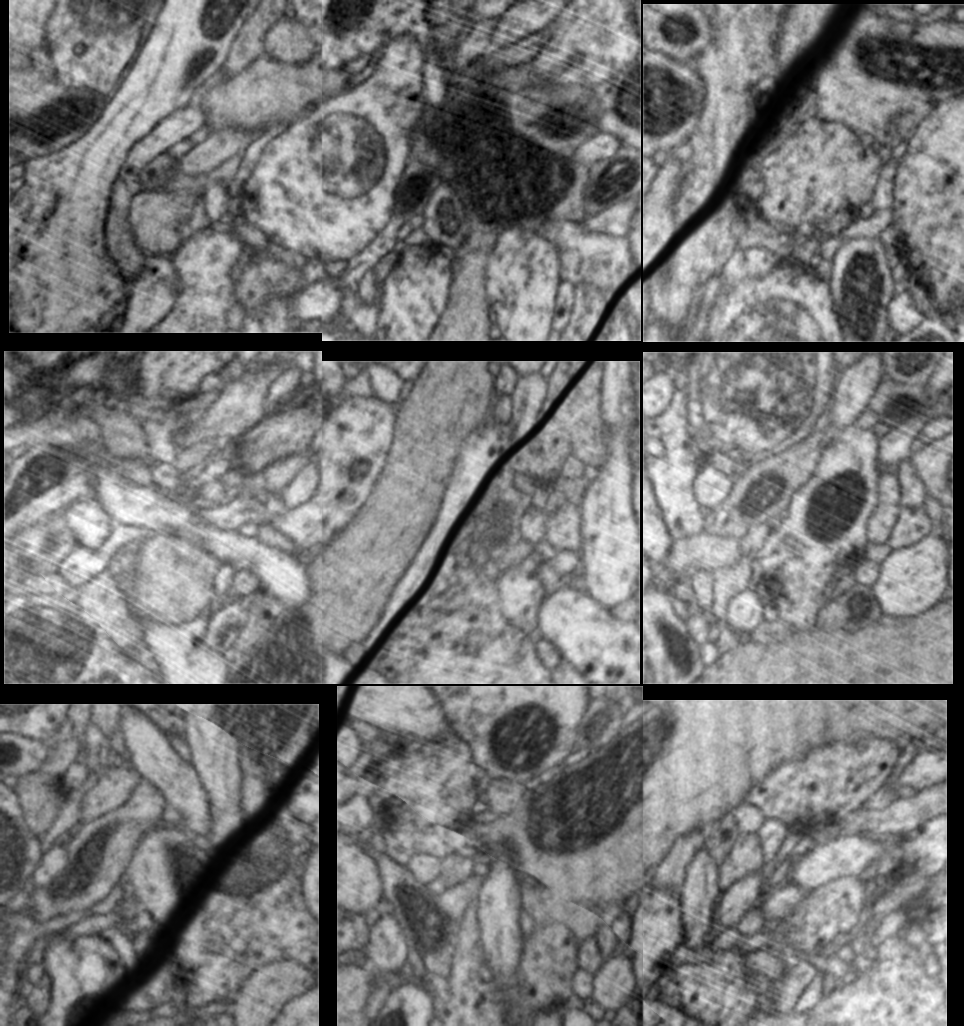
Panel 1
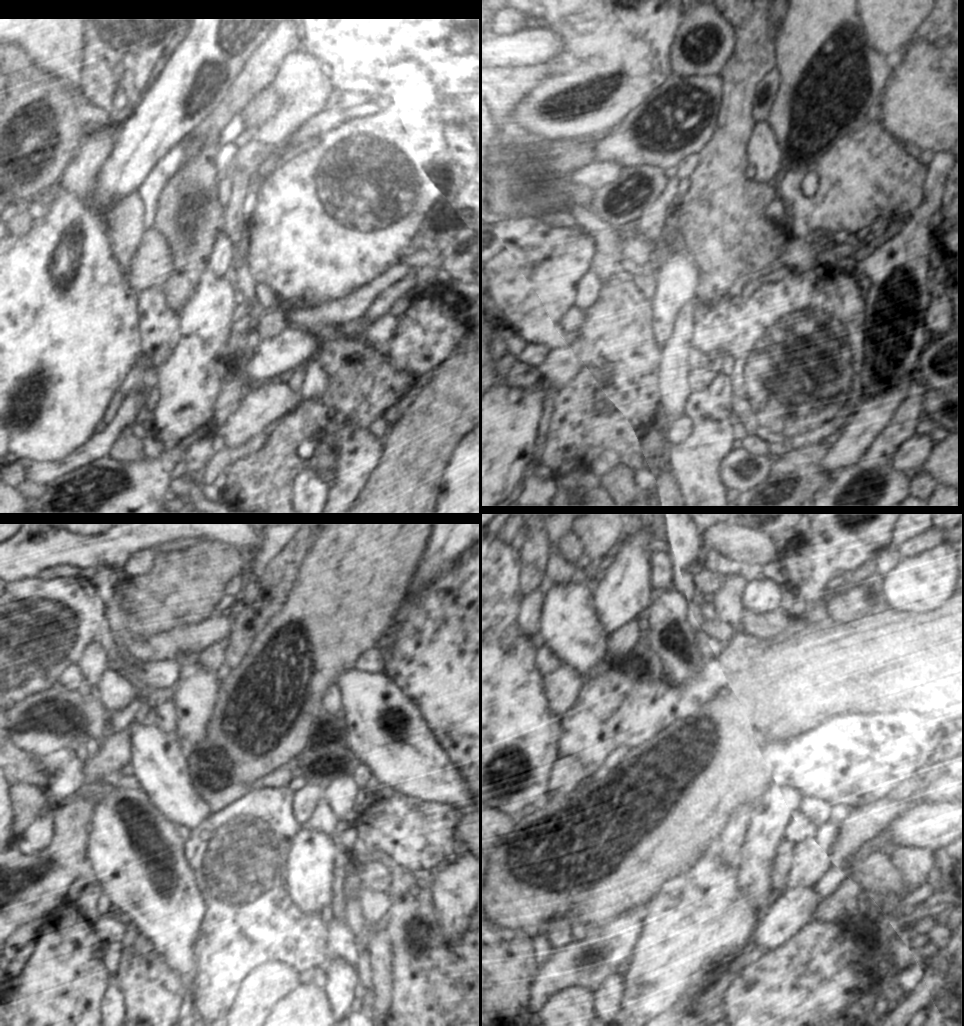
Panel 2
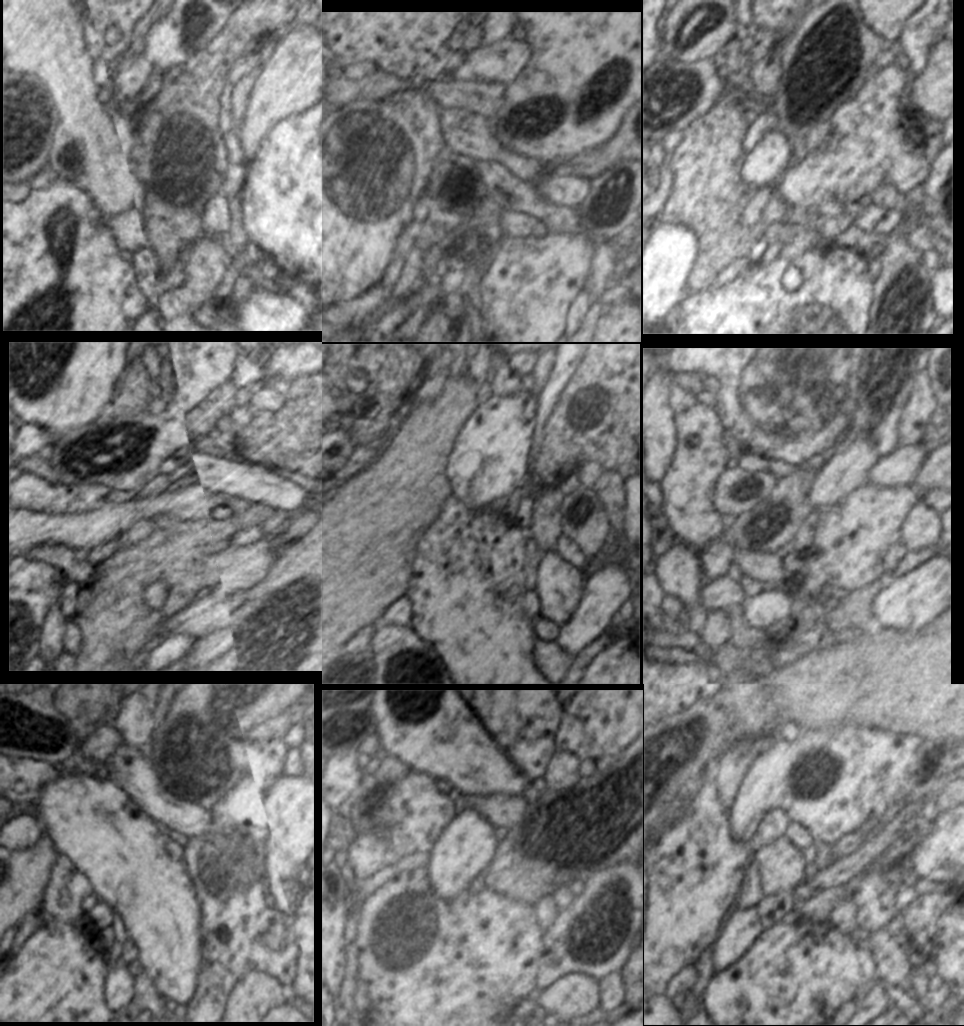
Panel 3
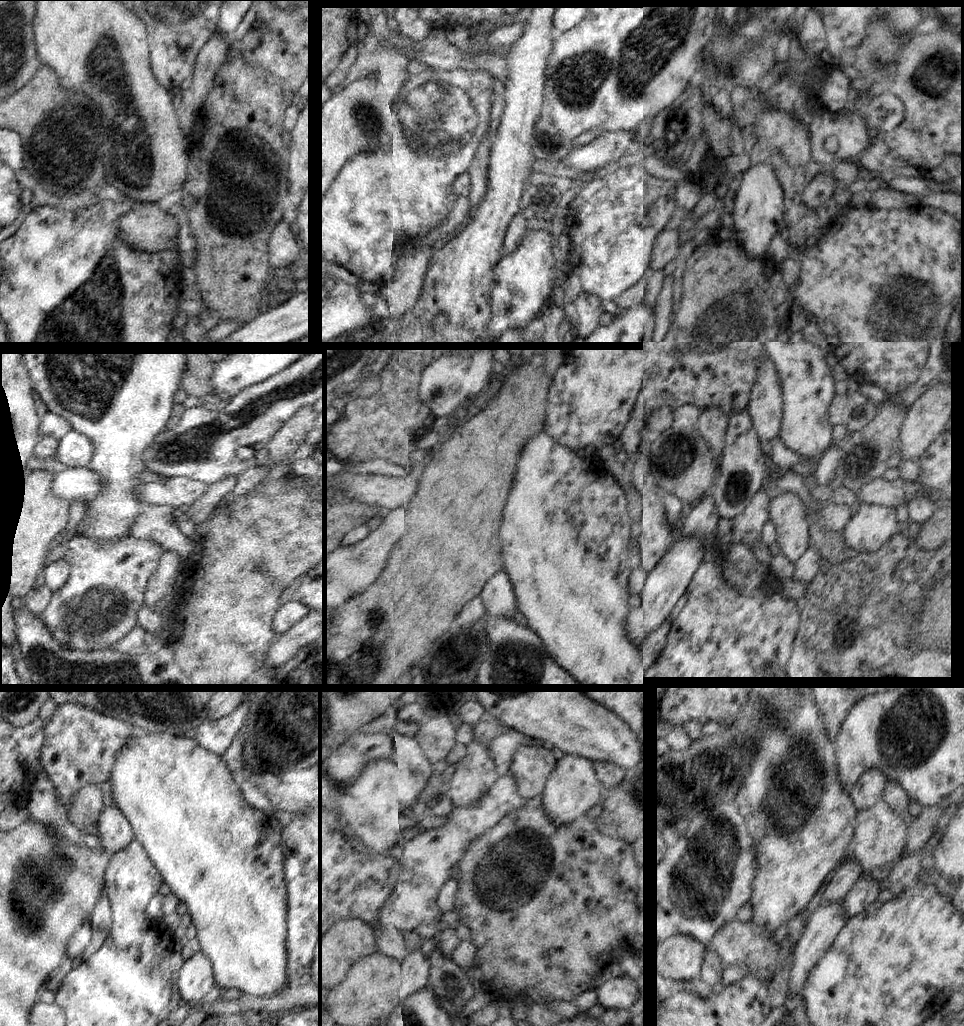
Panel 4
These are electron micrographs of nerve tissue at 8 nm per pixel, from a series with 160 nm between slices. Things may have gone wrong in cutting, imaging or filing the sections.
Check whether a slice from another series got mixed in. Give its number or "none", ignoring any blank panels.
none

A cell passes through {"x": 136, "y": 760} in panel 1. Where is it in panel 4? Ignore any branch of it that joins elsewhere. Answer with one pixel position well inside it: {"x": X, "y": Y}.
{"x": 384, "y": 804}

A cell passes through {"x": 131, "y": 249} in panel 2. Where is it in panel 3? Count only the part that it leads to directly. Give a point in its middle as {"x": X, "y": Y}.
{"x": 22, "y": 7}

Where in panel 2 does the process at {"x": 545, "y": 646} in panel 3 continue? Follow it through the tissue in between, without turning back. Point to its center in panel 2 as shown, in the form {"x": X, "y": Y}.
{"x": 563, "y": 688}

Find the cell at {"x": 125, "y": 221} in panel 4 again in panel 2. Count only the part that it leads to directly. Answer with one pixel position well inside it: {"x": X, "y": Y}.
{"x": 153, "y": 264}

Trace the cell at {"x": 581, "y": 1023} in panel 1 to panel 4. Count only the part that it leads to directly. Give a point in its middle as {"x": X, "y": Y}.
{"x": 618, "y": 994}

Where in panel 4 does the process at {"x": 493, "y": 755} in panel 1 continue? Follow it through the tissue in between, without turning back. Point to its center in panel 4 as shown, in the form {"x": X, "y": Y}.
{"x": 566, "y": 536}

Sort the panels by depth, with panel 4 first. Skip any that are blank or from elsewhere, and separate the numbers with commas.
4, 3, 2, 1

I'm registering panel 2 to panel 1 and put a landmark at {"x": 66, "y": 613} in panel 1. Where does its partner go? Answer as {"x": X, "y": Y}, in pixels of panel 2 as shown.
{"x": 60, "y": 603}

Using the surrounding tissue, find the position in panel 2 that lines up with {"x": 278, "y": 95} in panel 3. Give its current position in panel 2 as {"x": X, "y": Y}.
{"x": 278, "y": 140}

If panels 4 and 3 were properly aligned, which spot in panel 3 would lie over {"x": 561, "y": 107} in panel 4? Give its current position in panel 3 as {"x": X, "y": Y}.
{"x": 493, "y": 156}

